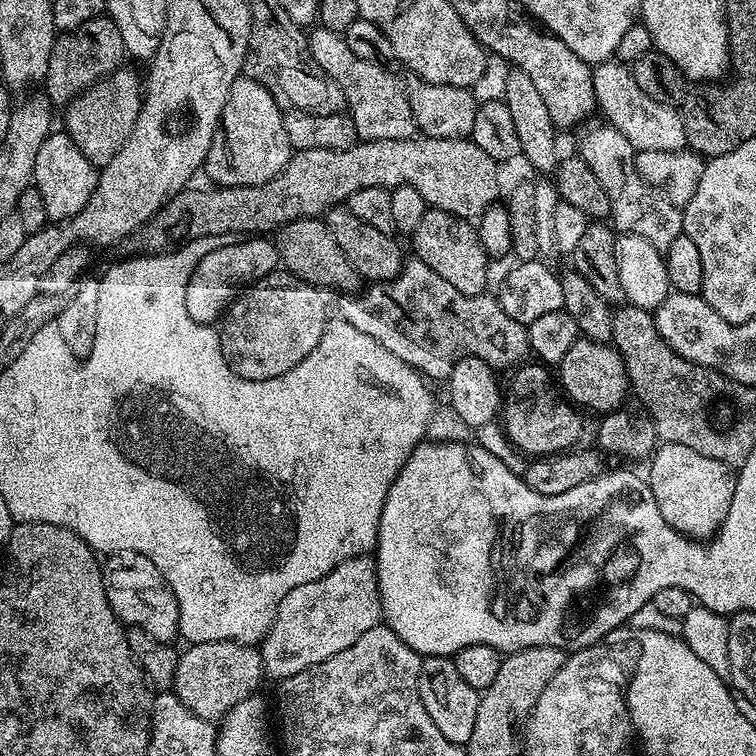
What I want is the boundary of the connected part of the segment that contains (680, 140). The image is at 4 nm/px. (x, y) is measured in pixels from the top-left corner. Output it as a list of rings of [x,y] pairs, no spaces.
[[[613,58],[595,65],[592,68],[592,81],[599,115],[604,115],[601,117],[607,123],[622,134],[626,134],[626,142],[630,142],[630,146],[637,152],[642,150],[678,152],[685,147],[686,137],[679,111],[673,105],[654,102],[654,98],[649,98],[638,87],[638,82],[634,82],[634,74],[627,63]]]

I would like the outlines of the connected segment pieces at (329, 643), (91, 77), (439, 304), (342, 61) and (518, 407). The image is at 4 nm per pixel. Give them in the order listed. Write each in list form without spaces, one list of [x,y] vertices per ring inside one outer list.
[[[371,555],[344,560],[330,574],[302,586],[294,586],[276,611],[272,629],[258,647],[264,663],[264,675],[276,682],[290,678],[326,658],[334,658],[346,646],[354,646],[366,630],[381,623],[380,587],[376,562]]]
[[[105,14],[90,18],[90,22],[78,26],[72,32],[57,35],[56,44],[52,48],[48,63],[47,99],[53,105],[67,106],[71,100],[78,98],[90,86],[94,86],[111,72],[116,71],[125,63],[125,60],[126,53],[122,34],[112,21],[112,17]]]
[[[415,258],[405,259],[403,270],[393,280],[372,282],[367,287],[341,299],[344,301],[340,304],[339,319],[350,322],[350,326],[362,330],[362,334],[370,334],[374,342],[382,342],[390,354],[398,354],[402,362],[415,368],[425,378],[433,376],[443,381],[452,375],[452,368],[464,356],[477,356],[479,360],[492,365],[493,369],[501,370],[507,364],[515,365],[520,360],[519,356],[529,355],[527,327],[510,318],[510,314],[502,310],[499,299],[492,297],[491,300],[488,294],[467,296],[454,290],[454,286],[450,286],[450,282],[443,280],[439,274],[434,274],[426,262]]]
[[[316,26],[307,33],[308,49],[318,62],[318,66],[342,90],[347,115],[352,117],[354,130],[360,140],[381,140],[382,138],[398,138],[411,140],[418,129],[414,122],[414,114],[410,110],[410,102],[404,93],[403,83],[396,80],[396,72],[372,60],[358,58],[350,46],[346,46],[343,35],[334,30]]]
[[[543,363],[519,365],[502,400],[502,427],[508,439],[521,453],[531,457],[556,455],[575,447],[582,432],[581,413],[563,396],[551,369]]]

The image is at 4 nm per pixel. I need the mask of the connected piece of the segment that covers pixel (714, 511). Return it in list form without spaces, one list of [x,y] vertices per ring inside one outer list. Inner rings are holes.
[[[661,443],[652,453],[650,463],[646,479],[668,525],[693,540],[705,541],[715,536],[734,498],[736,472],[718,462],[718,458],[706,458],[706,454],[681,444]]]

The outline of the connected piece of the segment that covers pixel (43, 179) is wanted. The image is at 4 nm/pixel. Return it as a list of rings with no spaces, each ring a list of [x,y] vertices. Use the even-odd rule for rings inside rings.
[[[63,130],[53,131],[42,142],[42,146],[38,146],[38,158],[34,158],[32,184],[38,190],[38,194],[42,194],[42,198],[46,202],[49,221],[72,220],[74,214],[78,214],[78,210],[82,210],[82,206],[86,206],[86,202],[90,202],[90,194],[94,194],[96,183],[99,181],[100,173],[97,165],[92,164],[90,158],[86,158],[86,154],[82,154],[82,150],[78,150],[78,146],[68,137],[67,132]]]

